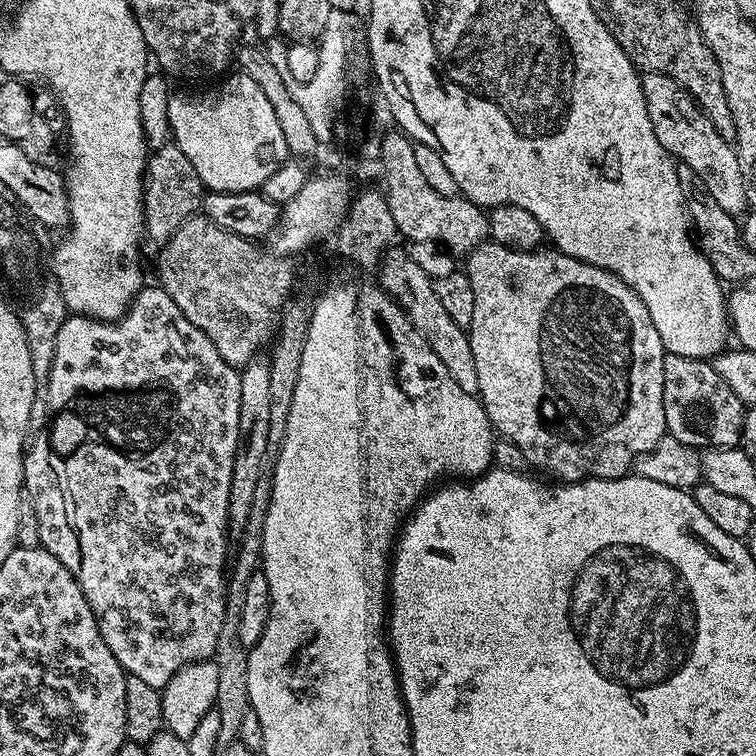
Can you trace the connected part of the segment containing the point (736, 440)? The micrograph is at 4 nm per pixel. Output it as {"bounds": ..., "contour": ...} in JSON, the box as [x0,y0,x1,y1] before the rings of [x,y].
{"bounds":[662,352,746,450],"contour":[[[669,352],[662,362],[662,378],[667,435],[697,450],[707,449],[709,444],[713,448],[734,448],[741,443],[746,405],[722,382],[718,370],[708,360],[691,360]]]}

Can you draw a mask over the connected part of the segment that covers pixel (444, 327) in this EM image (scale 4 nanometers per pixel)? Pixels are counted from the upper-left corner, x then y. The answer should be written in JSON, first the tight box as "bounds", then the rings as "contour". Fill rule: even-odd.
{"bounds":[379,247,478,393],"contour":[[[389,247],[383,253],[379,287],[400,305],[400,309],[410,318],[414,330],[418,330],[418,334],[426,338],[430,350],[434,350],[434,354],[438,354],[438,359],[442,361],[442,366],[450,370],[450,378],[454,378],[454,382],[458,382],[462,390],[478,393],[478,370],[474,363],[474,350],[470,350],[466,329],[458,326],[458,322],[454,322],[454,318],[450,318],[449,312],[442,307],[438,294],[434,294],[432,277],[414,263],[414,258],[410,258],[408,251],[403,247],[396,247]]]}

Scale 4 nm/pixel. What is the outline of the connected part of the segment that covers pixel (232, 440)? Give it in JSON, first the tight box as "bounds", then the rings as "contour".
{"bounds":[24,286,241,690],"contour":[[[155,286],[156,288],[148,287],[141,287],[139,294],[133,296],[131,304],[128,305],[127,312],[115,322],[94,320],[91,316],[72,314],[64,321],[62,330],[58,330],[58,346],[54,346],[54,366],[50,370],[46,385],[48,427],[43,428],[41,432],[35,433],[34,439],[27,449],[24,458],[24,488],[27,489],[32,497],[34,514],[38,518],[40,547],[45,548],[50,554],[54,554],[54,558],[58,558],[58,562],[62,562],[62,566],[66,566],[70,570],[70,574],[74,574],[78,586],[82,586],[82,594],[86,594],[86,602],[90,604],[90,610],[98,622],[98,630],[102,634],[106,646],[110,646],[114,658],[118,658],[118,662],[124,667],[127,675],[134,678],[142,678],[142,682],[162,690],[166,686],[166,682],[170,682],[170,678],[174,678],[174,674],[178,674],[178,670],[182,670],[186,665],[193,664],[199,660],[213,659],[215,647],[218,645],[218,634],[220,629],[222,629],[224,616],[226,565],[230,560],[230,550],[228,554],[230,529],[227,507],[229,505],[230,476],[233,473],[235,447],[238,446],[238,416],[241,387],[239,385],[240,372],[230,367],[222,358],[222,354],[218,354],[218,350],[214,350],[214,342],[210,342],[210,338],[206,338],[206,334],[202,334],[202,330],[198,330],[198,326],[194,326],[194,322],[190,322],[190,318],[186,318],[186,314],[182,314],[182,310],[178,310],[178,306],[174,306],[170,294],[166,294],[163,287],[160,286]]]}

